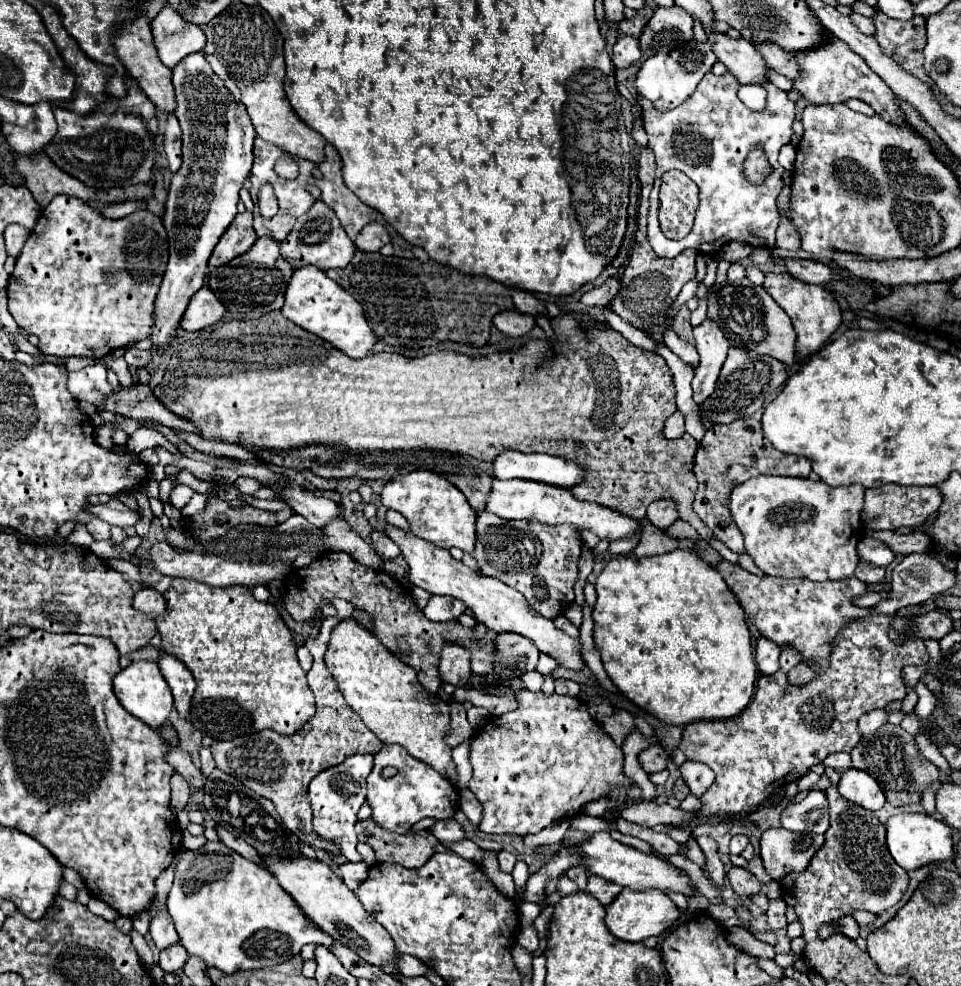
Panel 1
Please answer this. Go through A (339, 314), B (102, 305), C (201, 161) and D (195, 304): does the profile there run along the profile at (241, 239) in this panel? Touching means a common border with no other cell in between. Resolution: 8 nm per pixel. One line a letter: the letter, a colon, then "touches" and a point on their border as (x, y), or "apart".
A: apart
B: apart
C: touches (218, 240)
D: apart

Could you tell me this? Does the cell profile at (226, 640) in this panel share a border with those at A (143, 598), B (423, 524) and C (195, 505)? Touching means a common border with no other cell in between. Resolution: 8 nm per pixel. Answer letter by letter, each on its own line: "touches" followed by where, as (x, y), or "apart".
A: touches (165, 605)
B: apart
C: apart

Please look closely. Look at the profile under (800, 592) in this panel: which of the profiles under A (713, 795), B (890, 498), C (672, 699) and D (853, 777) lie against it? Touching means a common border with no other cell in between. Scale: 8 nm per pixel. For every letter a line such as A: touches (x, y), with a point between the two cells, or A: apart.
A: touches (836, 637)
B: apart
C: touches (730, 589)
D: apart

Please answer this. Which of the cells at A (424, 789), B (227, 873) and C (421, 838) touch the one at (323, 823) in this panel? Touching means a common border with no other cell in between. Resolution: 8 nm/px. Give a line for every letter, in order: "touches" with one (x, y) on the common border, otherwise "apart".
A: touches (367, 777)
B: apart
C: touches (356, 831)

